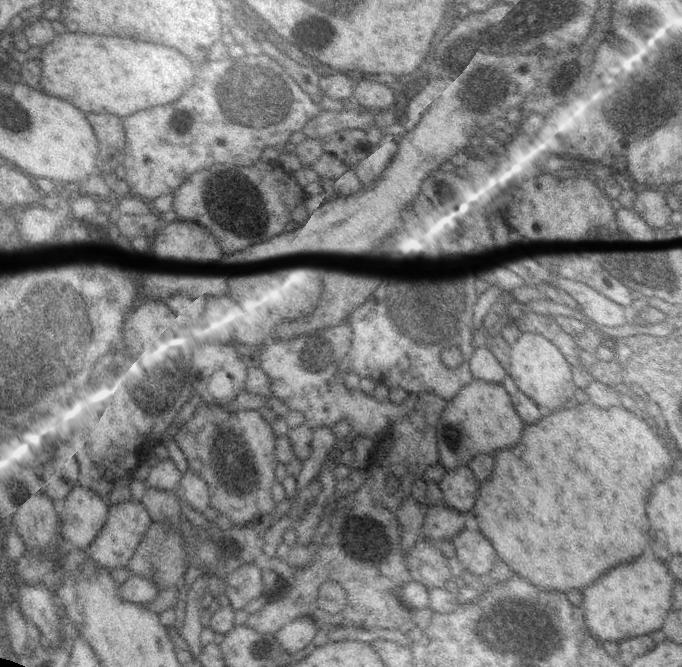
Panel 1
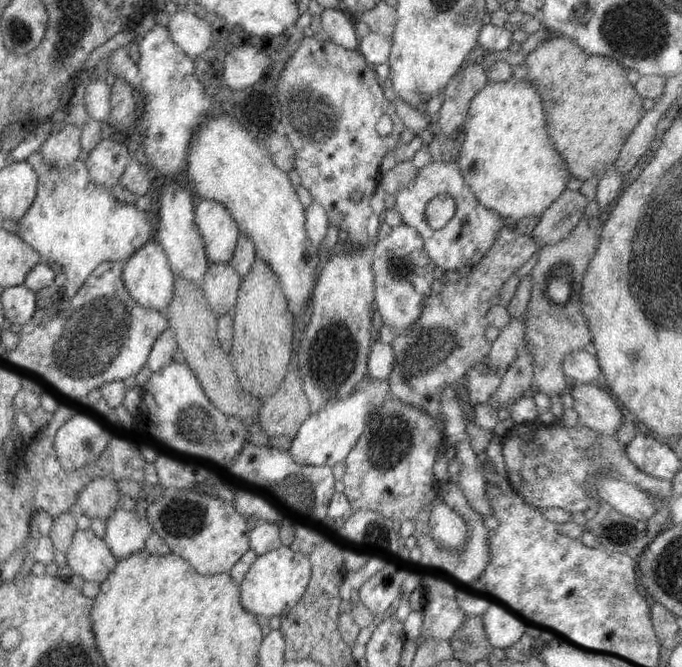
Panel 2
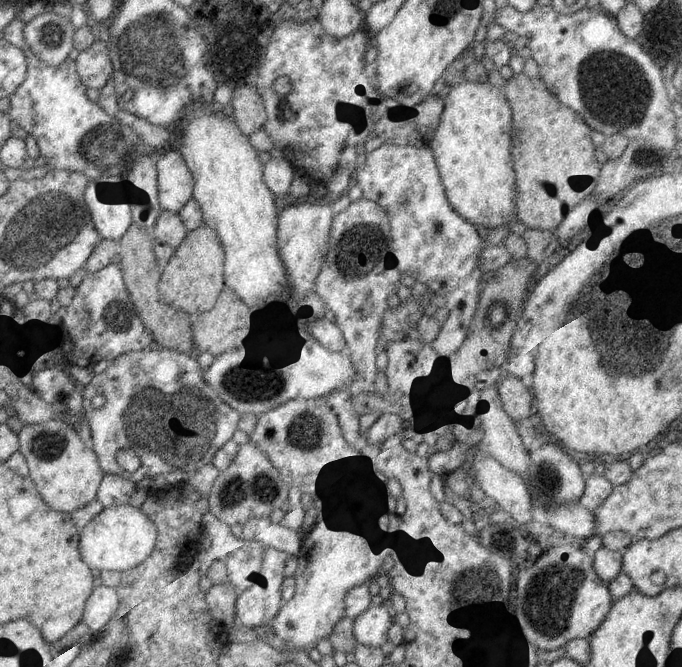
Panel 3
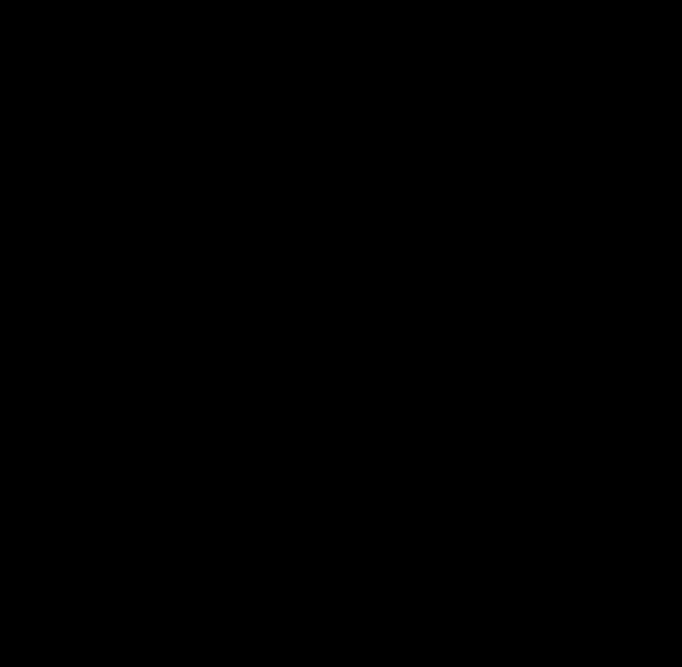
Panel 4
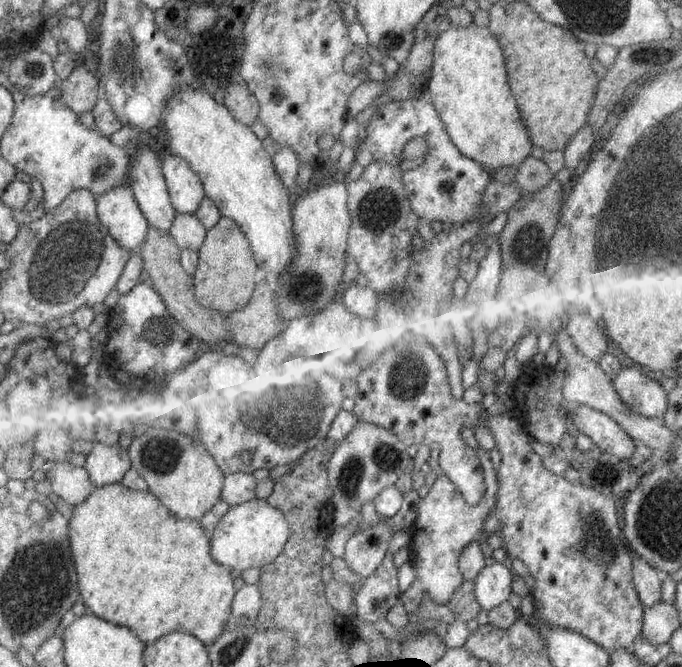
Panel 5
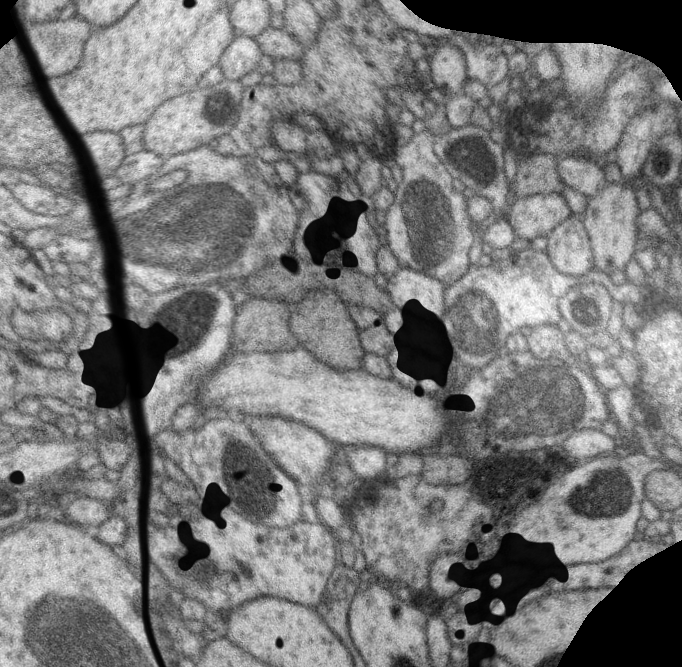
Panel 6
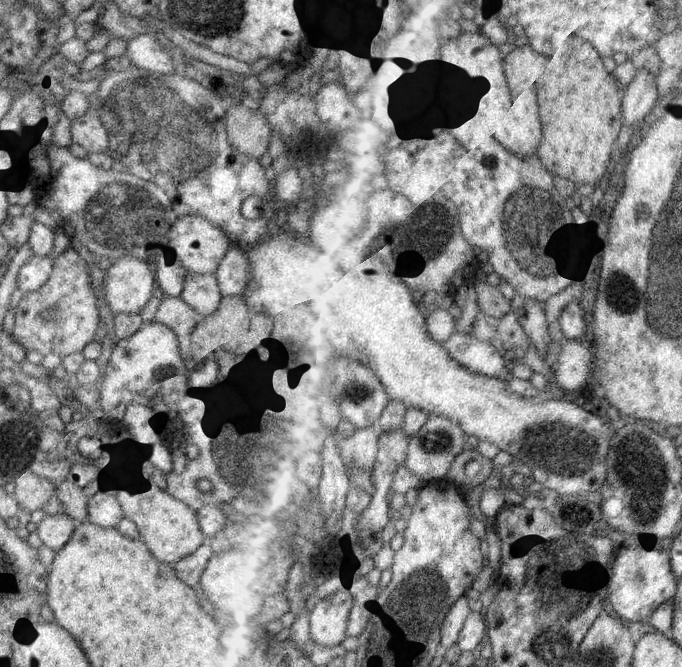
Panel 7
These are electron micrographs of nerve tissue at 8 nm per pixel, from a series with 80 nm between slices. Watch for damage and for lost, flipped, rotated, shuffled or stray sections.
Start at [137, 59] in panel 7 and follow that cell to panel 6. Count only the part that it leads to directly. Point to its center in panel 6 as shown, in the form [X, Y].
[588, 443]

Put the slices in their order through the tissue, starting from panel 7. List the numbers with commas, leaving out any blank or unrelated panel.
7, 1, 6, 3, 5, 2

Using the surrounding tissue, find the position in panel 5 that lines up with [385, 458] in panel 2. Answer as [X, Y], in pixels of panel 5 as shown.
[399, 384]

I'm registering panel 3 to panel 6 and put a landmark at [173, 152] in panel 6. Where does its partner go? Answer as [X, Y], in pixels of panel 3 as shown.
[98, 470]

